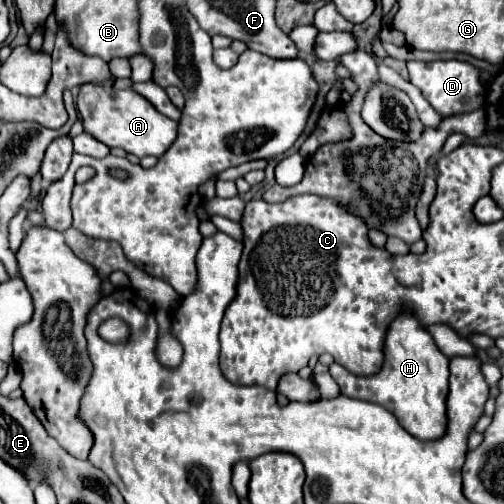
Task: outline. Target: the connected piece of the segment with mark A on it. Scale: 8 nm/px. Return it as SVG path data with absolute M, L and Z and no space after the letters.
M83 85L77 97L77 111L81 113L85 133L97 137L97 141L105 143L107 147L121 147L139 159L145 155L161 157L177 139L177 121L161 115L147 99L131 89L121 91L119 99L119 93L115 93L109 85Z

